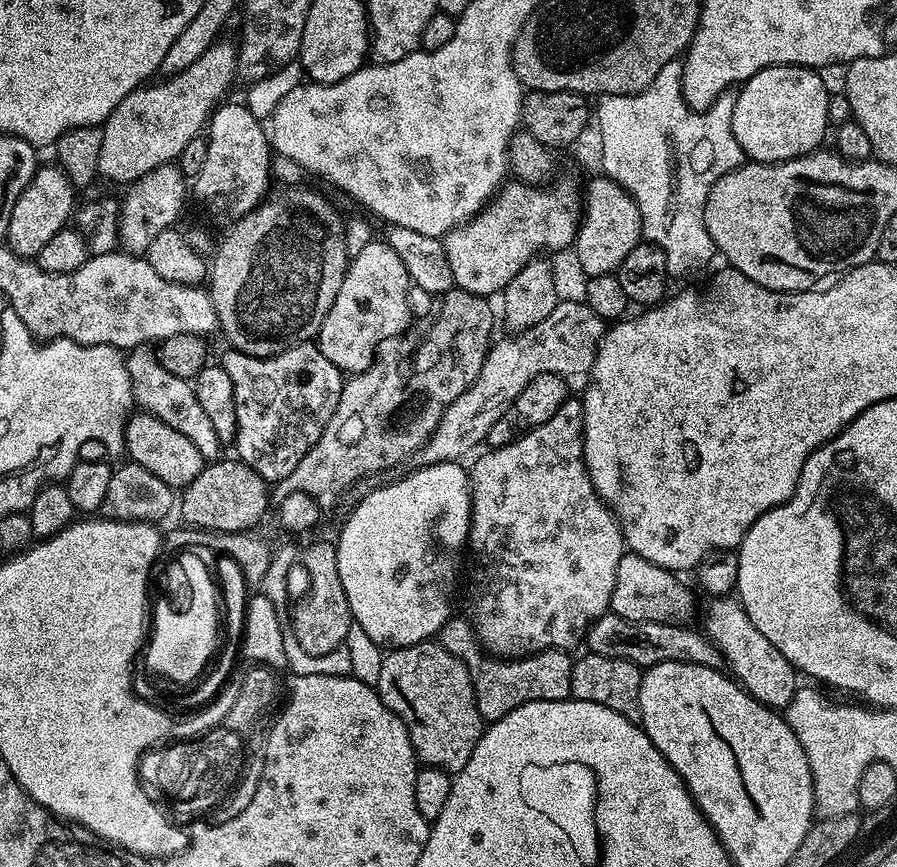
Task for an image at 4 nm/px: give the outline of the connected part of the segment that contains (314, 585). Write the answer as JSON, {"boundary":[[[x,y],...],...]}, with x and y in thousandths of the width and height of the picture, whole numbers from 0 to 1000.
{"boundary":[[[357,623],[337,637],[337,646],[338,641],[339,655],[343,659],[343,689],[331,699],[330,707],[326,710],[323,729],[337,745],[337,750],[341,750],[341,754],[347,757],[368,754],[385,742],[387,728],[395,717],[378,667],[375,629]]]}

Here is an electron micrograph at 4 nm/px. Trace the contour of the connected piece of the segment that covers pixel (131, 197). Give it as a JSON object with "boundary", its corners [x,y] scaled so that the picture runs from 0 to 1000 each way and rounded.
{"boundary":[[[190,188],[173,194],[139,220],[144,221],[139,224],[134,240],[132,239],[134,255],[132,281],[142,294],[159,296],[176,270],[193,262],[192,257],[200,251],[201,243],[205,240],[205,212],[207,205],[200,193],[195,188]]]}

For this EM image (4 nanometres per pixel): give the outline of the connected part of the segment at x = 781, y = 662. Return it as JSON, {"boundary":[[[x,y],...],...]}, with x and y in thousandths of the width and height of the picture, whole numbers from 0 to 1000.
{"boundary":[[[798,690],[789,701],[785,720],[789,723],[787,734],[803,749],[809,766],[816,769],[815,779],[845,810],[856,817],[877,818],[890,792],[889,772],[861,744],[836,717],[829,701],[821,690]]]}

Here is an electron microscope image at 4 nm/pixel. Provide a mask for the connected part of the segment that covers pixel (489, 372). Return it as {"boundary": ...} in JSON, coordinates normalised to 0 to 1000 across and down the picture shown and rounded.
{"boundary":[[[625,345],[620,355],[613,358],[613,362],[609,362],[609,367],[604,367],[604,371],[600,371],[600,376],[591,376],[585,383],[567,386],[565,389],[567,392],[562,392],[559,397],[553,394],[547,398],[531,438],[499,469],[497,478],[493,478],[484,501],[464,521],[462,531],[465,536],[516,532],[524,514],[533,514],[543,509],[546,491],[551,491],[551,487],[555,487],[555,482],[560,482],[560,478],[564,478],[564,473],[577,459],[577,454],[582,454],[584,446],[600,431],[618,431],[639,436],[638,434],[647,434],[650,429],[651,433],[659,430],[660,419],[664,412],[664,400],[673,390],[676,370],[667,362],[662,362],[662,358],[658,358],[654,349],[643,346]]]}

